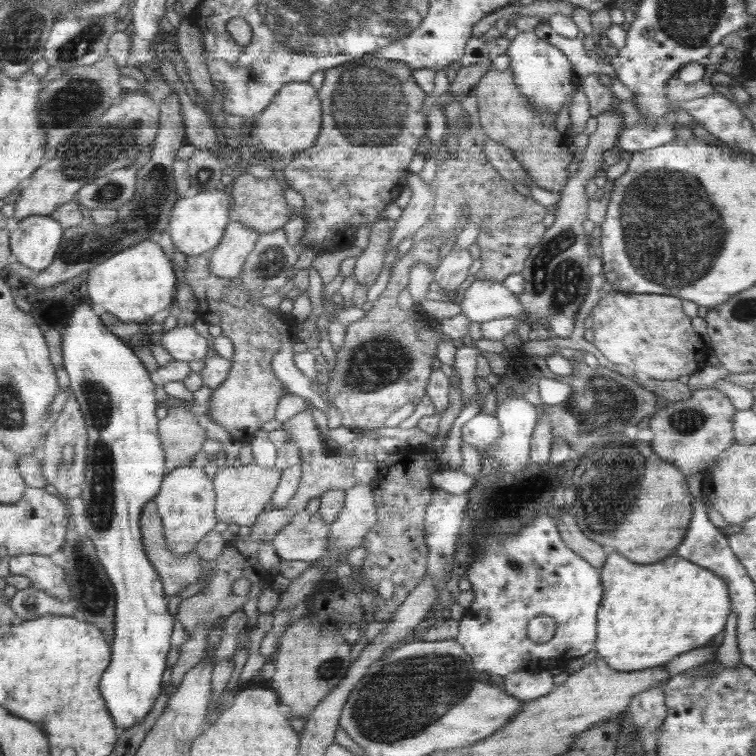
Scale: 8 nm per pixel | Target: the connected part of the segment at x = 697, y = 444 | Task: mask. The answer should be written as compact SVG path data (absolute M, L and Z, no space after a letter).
M712 388L693 390L690 398L669 403L650 421L654 432L653 451L662 460L677 465L686 476L704 472L727 448L735 443L733 418L735 406L719 390Z

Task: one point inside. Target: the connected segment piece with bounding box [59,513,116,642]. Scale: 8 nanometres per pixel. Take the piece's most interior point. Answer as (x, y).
(91, 588)

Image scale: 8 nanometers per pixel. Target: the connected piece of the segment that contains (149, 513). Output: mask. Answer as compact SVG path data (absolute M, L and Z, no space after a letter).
M155 503L146 504L146 512L141 516L141 536L144 538L146 557L160 574L165 593L171 597L188 584L196 582L200 578L202 566L196 551L182 557L170 552L165 540L165 528L162 528L154 506Z

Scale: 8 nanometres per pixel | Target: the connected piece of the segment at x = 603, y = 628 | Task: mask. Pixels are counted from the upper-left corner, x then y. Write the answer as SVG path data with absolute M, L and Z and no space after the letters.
M614 552L600 571L602 582L606 580L606 594L597 611L598 644L594 650L614 670L666 665L678 652L713 645L734 616L730 585L724 577L684 558L670 556L666 564L634 564Z

